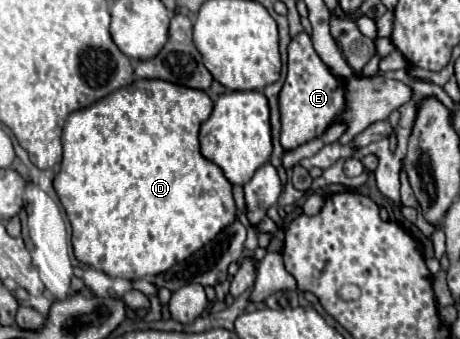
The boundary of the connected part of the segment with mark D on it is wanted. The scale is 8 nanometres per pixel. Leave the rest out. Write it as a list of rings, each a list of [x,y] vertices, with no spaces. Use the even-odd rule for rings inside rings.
[[[134,79],[132,85],[122,87],[114,93],[106,95],[104,99],[92,103],[90,107],[84,107],[82,111],[74,111],[66,119],[64,133],[62,133],[64,157],[62,157],[60,173],[54,179],[54,189],[56,189],[56,193],[60,197],[60,203],[66,209],[66,215],[70,219],[72,245],[74,245],[74,255],[76,255],[78,261],[106,273],[108,277],[122,277],[122,279],[128,279],[128,281],[140,279],[144,275],[158,275],[158,273],[168,271],[174,263],[190,257],[194,251],[198,251],[200,247],[210,243],[224,227],[228,227],[228,223],[236,221],[238,211],[236,211],[236,203],[234,203],[234,197],[232,197],[232,183],[226,179],[224,171],[216,163],[206,159],[200,151],[198,131],[200,131],[200,125],[210,117],[212,109],[214,109],[212,99],[200,89],[180,87],[180,85],[168,83],[164,79]]]

